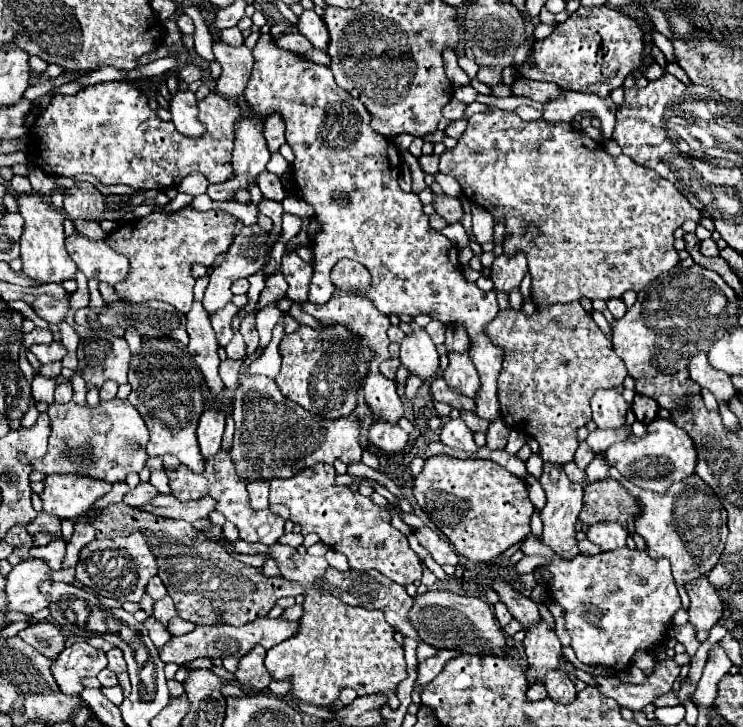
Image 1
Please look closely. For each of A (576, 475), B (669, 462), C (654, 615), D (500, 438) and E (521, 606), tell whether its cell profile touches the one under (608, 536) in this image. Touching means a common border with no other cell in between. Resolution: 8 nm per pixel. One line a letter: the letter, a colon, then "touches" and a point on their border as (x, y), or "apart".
A: apart
B: apart
C: touches (615, 549)
D: apart
E: apart

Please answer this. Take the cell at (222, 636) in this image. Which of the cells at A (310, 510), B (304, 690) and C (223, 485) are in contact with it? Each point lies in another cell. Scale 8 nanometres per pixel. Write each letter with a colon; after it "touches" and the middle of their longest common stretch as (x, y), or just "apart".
A: apart
B: touches (286, 638)
C: apart

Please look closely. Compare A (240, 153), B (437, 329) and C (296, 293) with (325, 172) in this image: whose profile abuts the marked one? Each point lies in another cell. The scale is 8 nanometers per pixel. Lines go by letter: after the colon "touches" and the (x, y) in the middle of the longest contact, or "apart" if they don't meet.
A: touches (253, 113)
B: touches (440, 321)
C: touches (310, 280)

